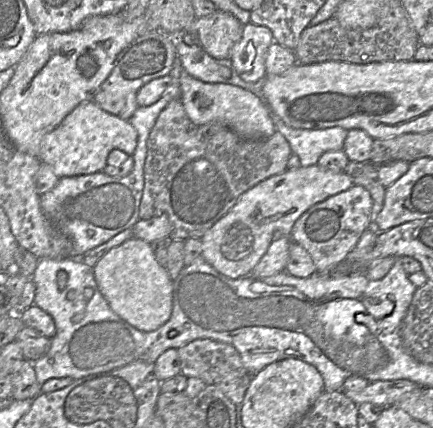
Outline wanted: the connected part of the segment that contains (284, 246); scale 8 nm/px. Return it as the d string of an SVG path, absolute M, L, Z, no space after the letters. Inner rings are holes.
M290 236L276 237L249 275L265 278L286 271L291 242Z

